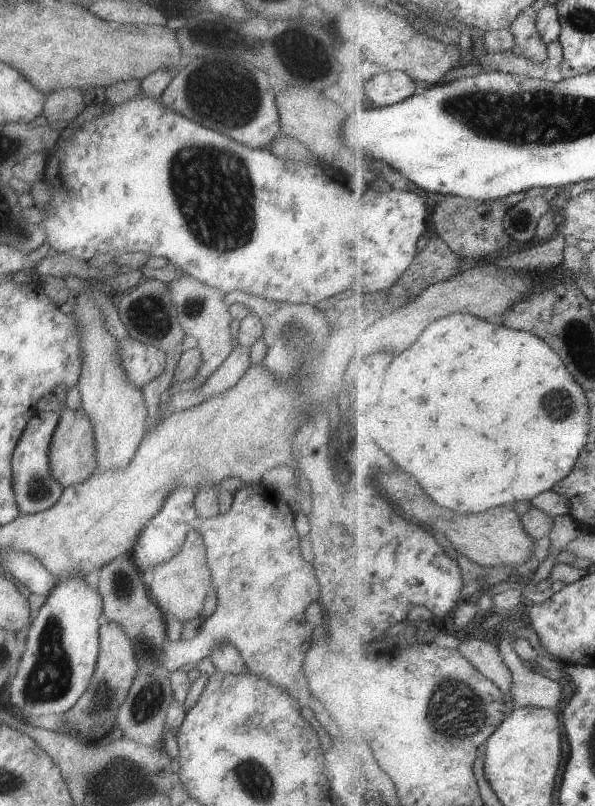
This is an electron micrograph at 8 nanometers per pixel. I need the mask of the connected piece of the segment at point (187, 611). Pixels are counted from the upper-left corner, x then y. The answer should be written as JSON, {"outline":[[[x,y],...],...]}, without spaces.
{"outline":[[[191,530],[187,534],[182,550],[177,556],[152,569],[152,572],[147,576],[147,585],[151,598],[161,608],[164,615],[172,614],[172,616],[181,620],[195,619],[199,616],[202,608],[204,608],[204,600],[206,600],[208,592],[213,587],[211,571],[207,566],[207,546],[205,545],[205,538],[200,534],[200,531]]]}

